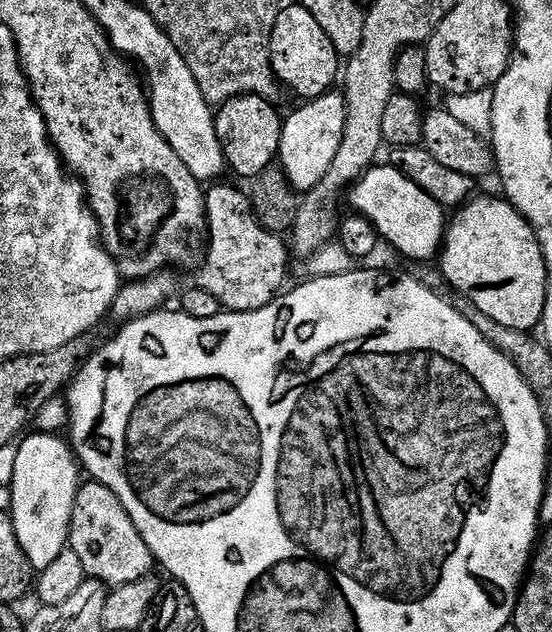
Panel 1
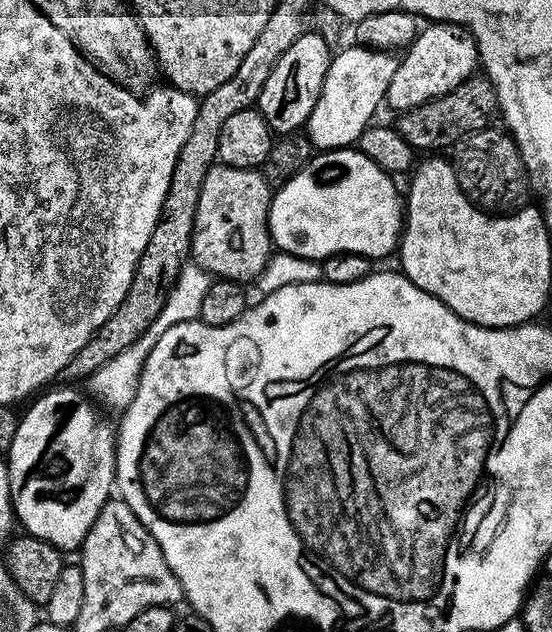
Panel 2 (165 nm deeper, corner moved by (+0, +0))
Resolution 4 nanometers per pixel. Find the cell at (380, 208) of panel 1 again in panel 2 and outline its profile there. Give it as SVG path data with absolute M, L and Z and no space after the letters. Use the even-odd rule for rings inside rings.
M355 147L333 148L313 155L304 167L299 168L287 182L279 185L271 197L268 230L271 243L281 252L298 254L300 258L325 261L343 252L362 254L369 258L395 253L403 235L406 208L402 196L396 193L391 175L383 172L366 154Z

